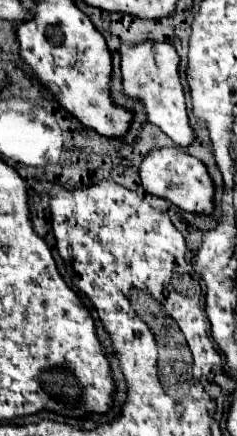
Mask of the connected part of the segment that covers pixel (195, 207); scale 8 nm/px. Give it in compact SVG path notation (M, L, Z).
M175 147L151 149L139 167L139 175L141 175L141 185L145 191L171 201L183 211L189 211L189 213L211 213L213 211L213 205L211 205L213 183L211 183L211 177L205 165L181 149L175 149Z

